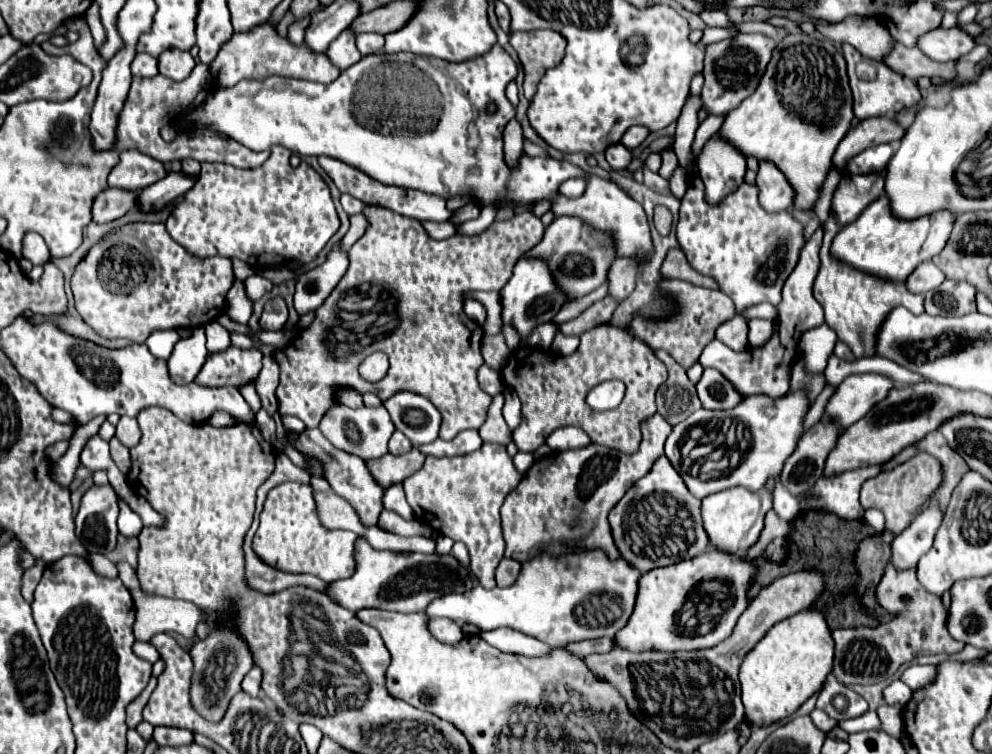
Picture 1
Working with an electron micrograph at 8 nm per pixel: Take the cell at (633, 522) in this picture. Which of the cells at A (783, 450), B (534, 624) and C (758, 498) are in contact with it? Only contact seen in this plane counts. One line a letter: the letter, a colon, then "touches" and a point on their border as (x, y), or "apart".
A: touches (682, 478)
B: touches (631, 564)
C: touches (703, 524)

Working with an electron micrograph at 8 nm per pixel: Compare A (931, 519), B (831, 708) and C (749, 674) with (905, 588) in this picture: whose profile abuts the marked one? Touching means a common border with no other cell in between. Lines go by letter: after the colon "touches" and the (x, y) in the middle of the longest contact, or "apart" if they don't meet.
A: touches (902, 567)
B: touches (838, 680)
C: touches (834, 650)

